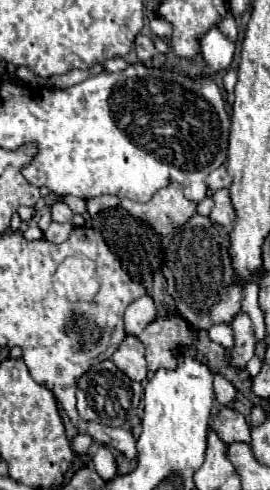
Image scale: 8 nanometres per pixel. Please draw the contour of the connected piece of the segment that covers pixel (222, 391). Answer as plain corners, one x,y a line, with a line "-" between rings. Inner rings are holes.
215,375
215,397
221,405
229,405
237,399
237,391
225,377

